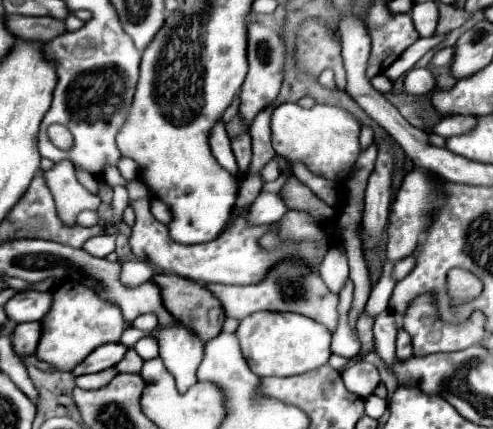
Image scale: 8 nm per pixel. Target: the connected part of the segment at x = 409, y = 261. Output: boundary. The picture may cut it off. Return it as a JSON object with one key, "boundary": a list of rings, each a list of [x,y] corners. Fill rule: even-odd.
{"boundary":[[[410,255],[410,257],[404,257],[404,259],[396,261],[396,265],[394,265],[394,277],[396,277],[396,281],[404,279],[404,277],[406,277],[406,275],[412,271],[414,263],[416,263],[414,255]]]}

